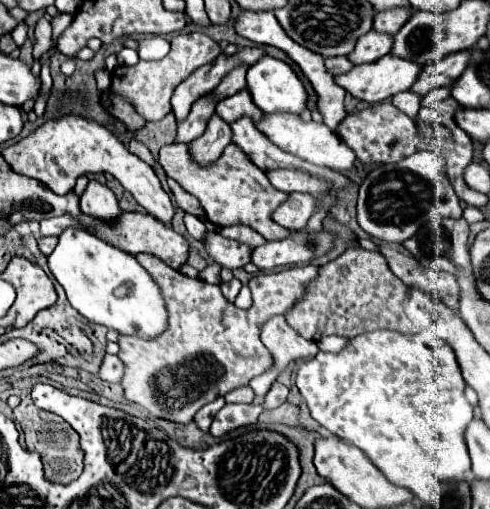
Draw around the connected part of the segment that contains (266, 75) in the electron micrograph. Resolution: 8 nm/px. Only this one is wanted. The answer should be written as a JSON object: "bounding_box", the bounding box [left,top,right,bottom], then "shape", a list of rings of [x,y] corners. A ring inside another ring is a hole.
{"bounding_box":[247,57,307,113],"shape":[[[261,57],[247,69],[247,91],[263,113],[305,111],[307,93],[295,71],[273,57]]]}

